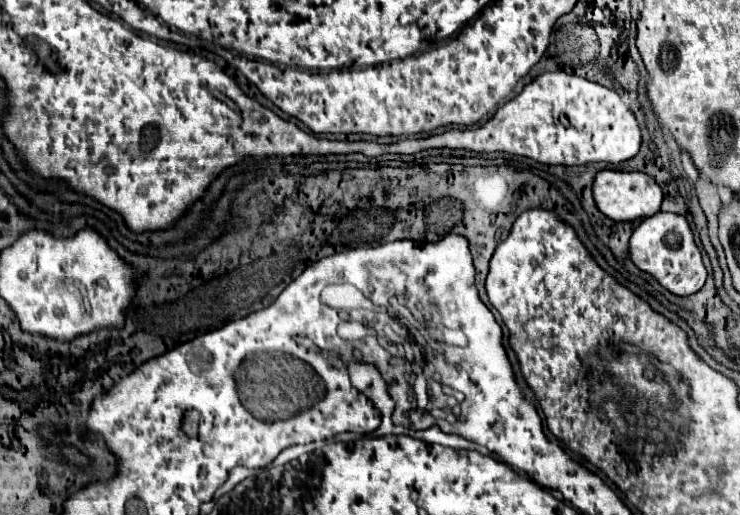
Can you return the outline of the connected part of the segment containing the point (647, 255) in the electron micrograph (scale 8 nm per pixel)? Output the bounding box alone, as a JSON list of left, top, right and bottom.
[628,212,706,296]

